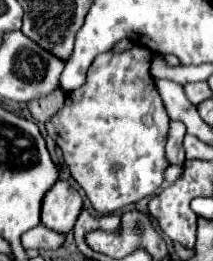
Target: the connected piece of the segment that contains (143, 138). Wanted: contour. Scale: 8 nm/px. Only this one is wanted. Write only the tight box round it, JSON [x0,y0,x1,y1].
[46,46,168,214]

